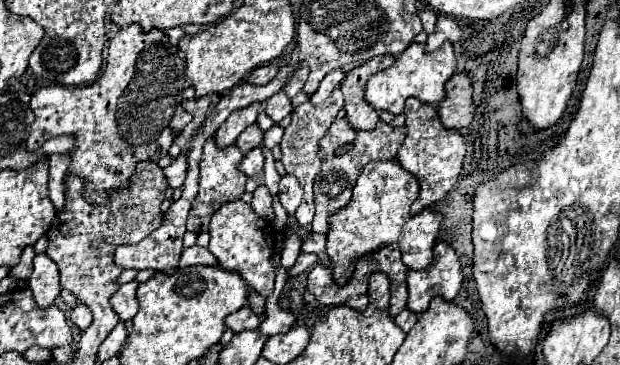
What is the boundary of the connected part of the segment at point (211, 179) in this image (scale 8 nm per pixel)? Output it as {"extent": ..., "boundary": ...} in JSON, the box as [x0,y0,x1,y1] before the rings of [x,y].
{"extent":[188,138,248,232],"boundary":[[[208,138],[204,144],[204,156],[200,160],[200,192],[190,208],[190,216],[188,216],[188,230],[190,232],[208,232],[208,224],[212,214],[220,208],[220,204],[224,202],[234,202],[244,194],[244,184],[248,180],[248,176],[244,176],[238,170],[238,164],[242,160],[242,152],[236,146],[228,146],[228,148],[218,148],[214,138]]]}

